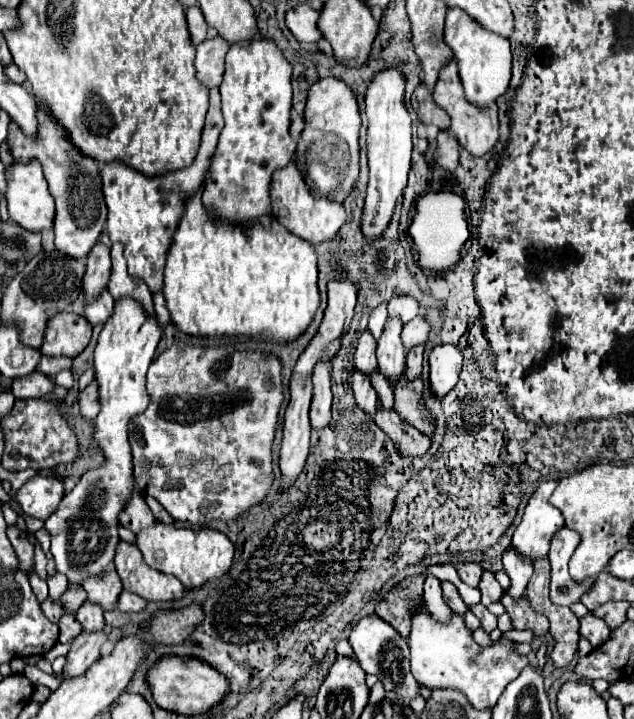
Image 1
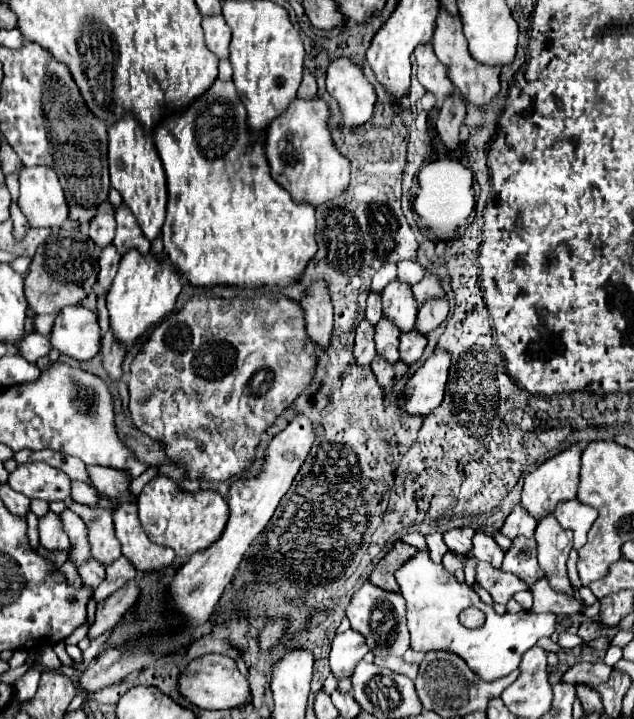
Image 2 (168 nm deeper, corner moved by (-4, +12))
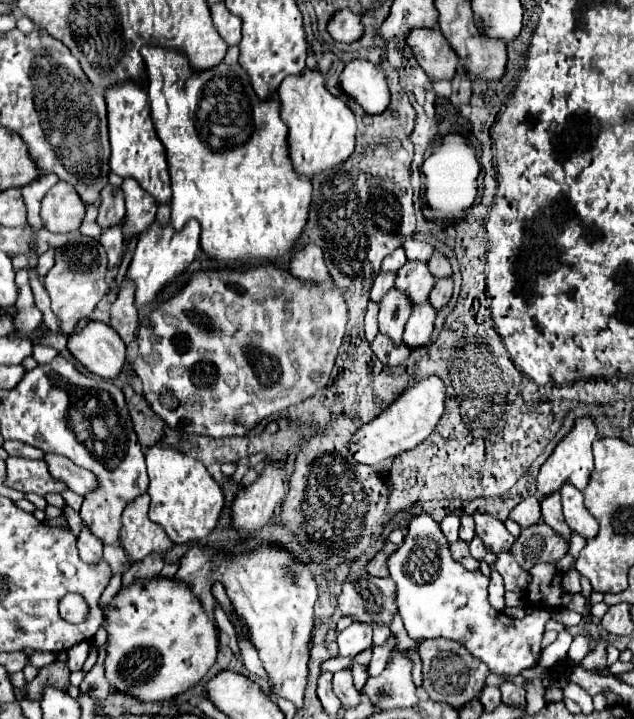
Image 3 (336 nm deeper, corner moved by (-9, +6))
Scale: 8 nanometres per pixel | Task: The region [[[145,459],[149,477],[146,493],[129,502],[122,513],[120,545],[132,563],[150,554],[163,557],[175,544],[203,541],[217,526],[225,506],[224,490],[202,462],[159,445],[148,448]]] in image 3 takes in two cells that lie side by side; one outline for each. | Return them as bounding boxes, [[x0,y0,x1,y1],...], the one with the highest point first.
[[145,446,225,545],[120,494,174,562]]

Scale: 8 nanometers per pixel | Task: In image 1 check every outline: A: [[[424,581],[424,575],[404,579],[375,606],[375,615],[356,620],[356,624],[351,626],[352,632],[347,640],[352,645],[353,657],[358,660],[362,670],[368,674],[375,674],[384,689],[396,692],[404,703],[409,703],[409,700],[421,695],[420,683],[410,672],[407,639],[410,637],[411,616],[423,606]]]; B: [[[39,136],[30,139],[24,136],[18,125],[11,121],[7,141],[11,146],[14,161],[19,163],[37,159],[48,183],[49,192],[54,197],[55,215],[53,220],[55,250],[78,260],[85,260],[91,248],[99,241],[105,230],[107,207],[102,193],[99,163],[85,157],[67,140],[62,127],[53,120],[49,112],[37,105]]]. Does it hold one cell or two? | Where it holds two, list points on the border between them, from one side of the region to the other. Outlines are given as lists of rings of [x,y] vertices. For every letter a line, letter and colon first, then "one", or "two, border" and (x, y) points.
A: two, border (375, 615), (377, 614), (389, 623), (406, 639)
B: one

